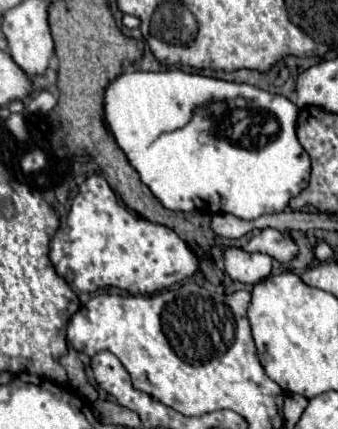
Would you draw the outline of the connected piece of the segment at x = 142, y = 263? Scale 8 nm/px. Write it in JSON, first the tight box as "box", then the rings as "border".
{"box":[49,175,199,295],"border":[[[101,175],[87,177],[79,187],[79,193],[71,201],[71,209],[67,213],[65,225],[59,227],[51,239],[49,259],[55,271],[59,273],[59,277],[63,277],[69,285],[79,289],[81,293],[93,293],[101,287],[117,287],[133,295],[153,295],[161,289],[167,289],[191,277],[199,267],[197,257],[191,253],[187,243],[179,239],[179,235],[173,229],[135,217],[127,207],[119,203],[117,195],[111,191],[111,187]]]}

